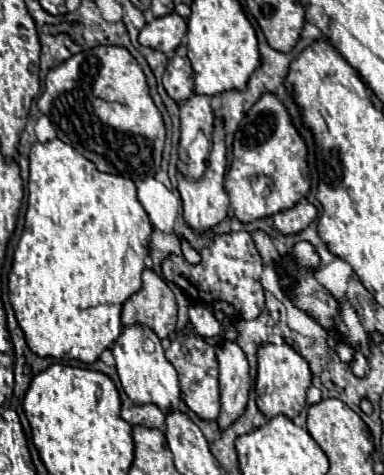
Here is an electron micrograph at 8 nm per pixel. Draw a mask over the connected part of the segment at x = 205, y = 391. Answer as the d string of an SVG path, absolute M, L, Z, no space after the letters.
M187 325L177 339L167 347L167 359L179 373L179 385L181 385L181 399L187 403L191 411L195 411L201 419L217 419L219 417L219 407L221 407L221 397L219 397L219 367L217 367L217 357L215 351L209 343L205 343L201 337L195 335L193 327Z

